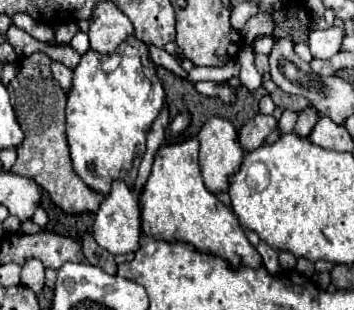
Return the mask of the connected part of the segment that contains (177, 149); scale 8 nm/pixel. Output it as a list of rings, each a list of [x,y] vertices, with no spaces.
[[[190,136],[180,142],[164,144],[154,156],[150,178],[140,196],[142,204],[142,230],[158,240],[188,242],[200,252],[216,254],[228,260],[232,266],[244,264],[258,268],[262,264],[260,254],[248,242],[234,212],[224,206],[202,182],[198,166],[198,140]]]

